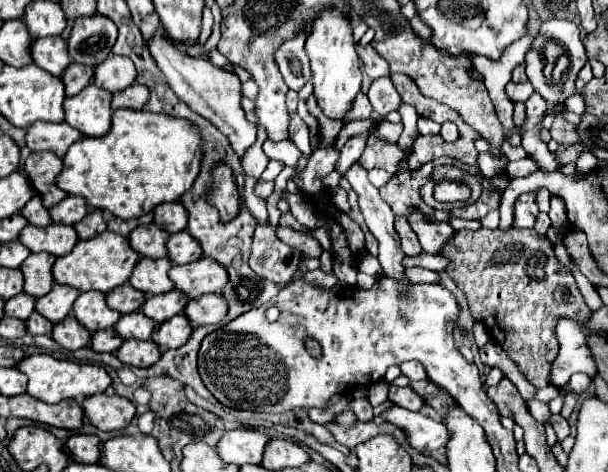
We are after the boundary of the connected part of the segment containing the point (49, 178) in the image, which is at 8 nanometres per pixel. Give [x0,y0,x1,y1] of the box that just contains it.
[24,153,66,209]

